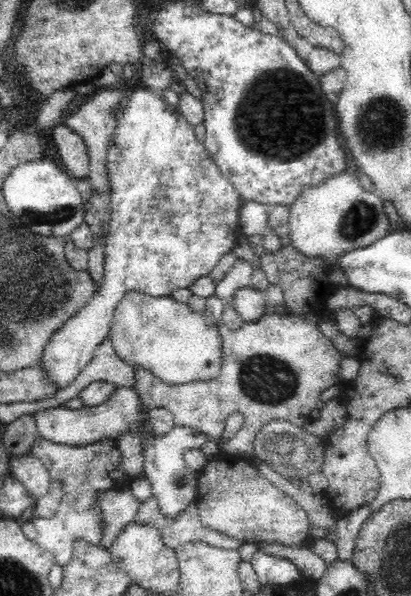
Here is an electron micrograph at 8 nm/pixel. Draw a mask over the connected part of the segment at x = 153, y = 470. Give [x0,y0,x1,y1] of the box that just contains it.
[35,386,215,518]

